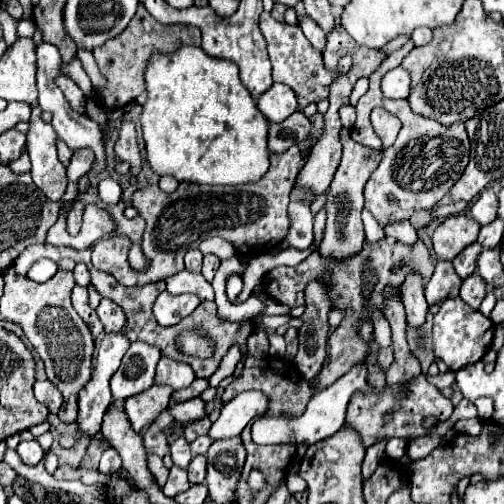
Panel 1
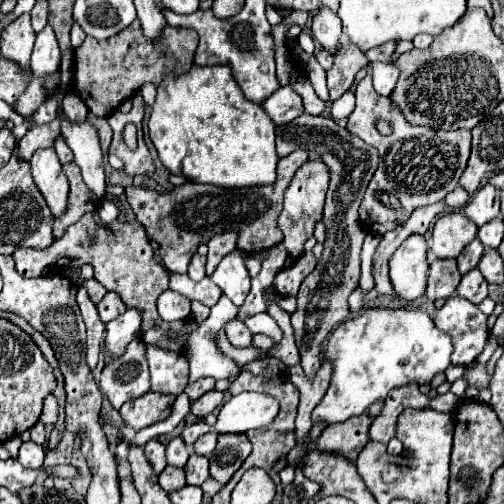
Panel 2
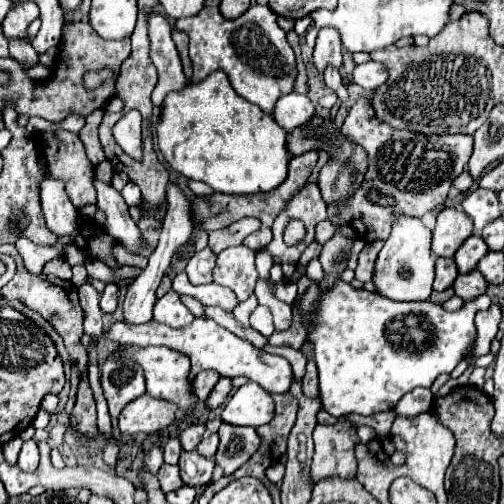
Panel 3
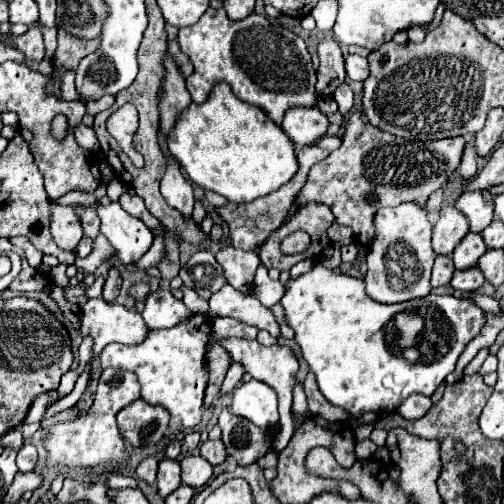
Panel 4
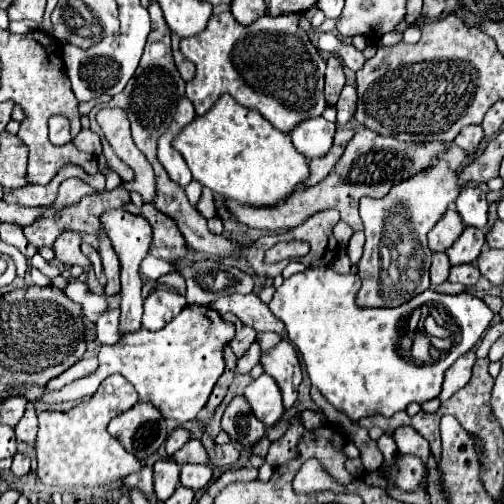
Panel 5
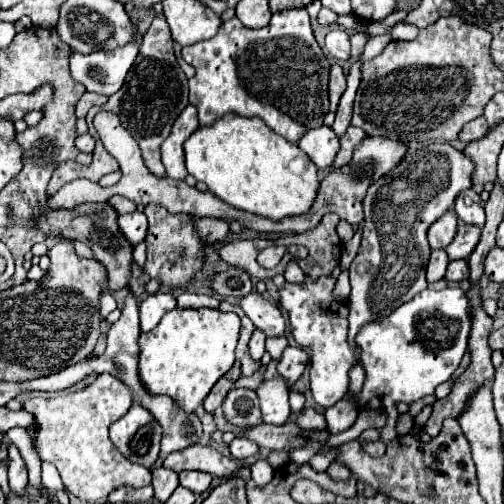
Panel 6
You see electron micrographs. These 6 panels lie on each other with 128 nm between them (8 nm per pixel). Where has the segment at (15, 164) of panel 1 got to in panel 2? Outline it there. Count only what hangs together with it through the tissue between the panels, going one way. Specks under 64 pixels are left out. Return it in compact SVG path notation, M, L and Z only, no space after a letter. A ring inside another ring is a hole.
M58 116L52 122L48 122L48 124L32 124L28 134L19 140L18 156L22 160L29 161L32 158L32 154L34 154L34 150L44 148L44 146L46 148L52 146L52 142L58 136L58 132L60 132L60 120L58 120Z

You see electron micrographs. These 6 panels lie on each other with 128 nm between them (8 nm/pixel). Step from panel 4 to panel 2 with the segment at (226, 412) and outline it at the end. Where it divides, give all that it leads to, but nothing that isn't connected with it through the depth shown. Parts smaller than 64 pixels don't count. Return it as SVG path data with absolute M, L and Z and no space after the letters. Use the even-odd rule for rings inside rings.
M220 434L218 446L210 456L210 474L220 484L226 484L232 474L250 456L252 444L246 434Z

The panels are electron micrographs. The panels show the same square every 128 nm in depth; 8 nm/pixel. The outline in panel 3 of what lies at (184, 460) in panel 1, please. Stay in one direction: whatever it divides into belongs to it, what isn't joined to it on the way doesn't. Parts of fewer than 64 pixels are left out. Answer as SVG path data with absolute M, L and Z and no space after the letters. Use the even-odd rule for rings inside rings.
M170 438L168 444L164 446L164 462L168 462L168 464L178 464L180 452L182 452L180 440L178 440L178 438Z

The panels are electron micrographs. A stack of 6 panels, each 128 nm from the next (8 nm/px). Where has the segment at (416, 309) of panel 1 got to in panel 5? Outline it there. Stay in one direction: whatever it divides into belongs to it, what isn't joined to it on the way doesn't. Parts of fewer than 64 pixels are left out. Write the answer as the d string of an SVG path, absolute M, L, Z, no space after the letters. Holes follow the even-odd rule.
M438 158L436 164L424 172L394 184L384 198L360 200L366 244L358 262L358 276L362 280L356 294L358 308L396 308L430 288L428 268L432 250L428 248L426 234L444 216L448 204L454 202L462 190L464 186L458 184L458 174L444 158Z

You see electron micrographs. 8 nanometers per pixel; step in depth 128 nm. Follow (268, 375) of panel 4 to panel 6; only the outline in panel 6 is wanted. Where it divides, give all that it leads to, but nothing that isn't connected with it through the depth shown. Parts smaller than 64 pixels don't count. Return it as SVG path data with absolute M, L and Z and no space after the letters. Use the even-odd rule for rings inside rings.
M288 346L284 350L280 362L278 362L278 372L286 380L296 382L302 376L302 372L308 368L308 364L310 364L310 356L308 356L308 352L304 348L300 348L300 346ZM290 390L290 410L294 414L300 414L304 410L304 404L306 404L306 396L302 392L294 392Z

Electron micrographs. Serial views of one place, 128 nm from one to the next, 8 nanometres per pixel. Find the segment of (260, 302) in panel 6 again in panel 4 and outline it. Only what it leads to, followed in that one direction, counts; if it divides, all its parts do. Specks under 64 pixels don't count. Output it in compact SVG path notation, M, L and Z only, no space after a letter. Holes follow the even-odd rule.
M228 284L210 298L210 310L216 316L228 316L260 330L268 330L274 338L280 336L280 326L272 310L264 308L252 294L244 294Z

